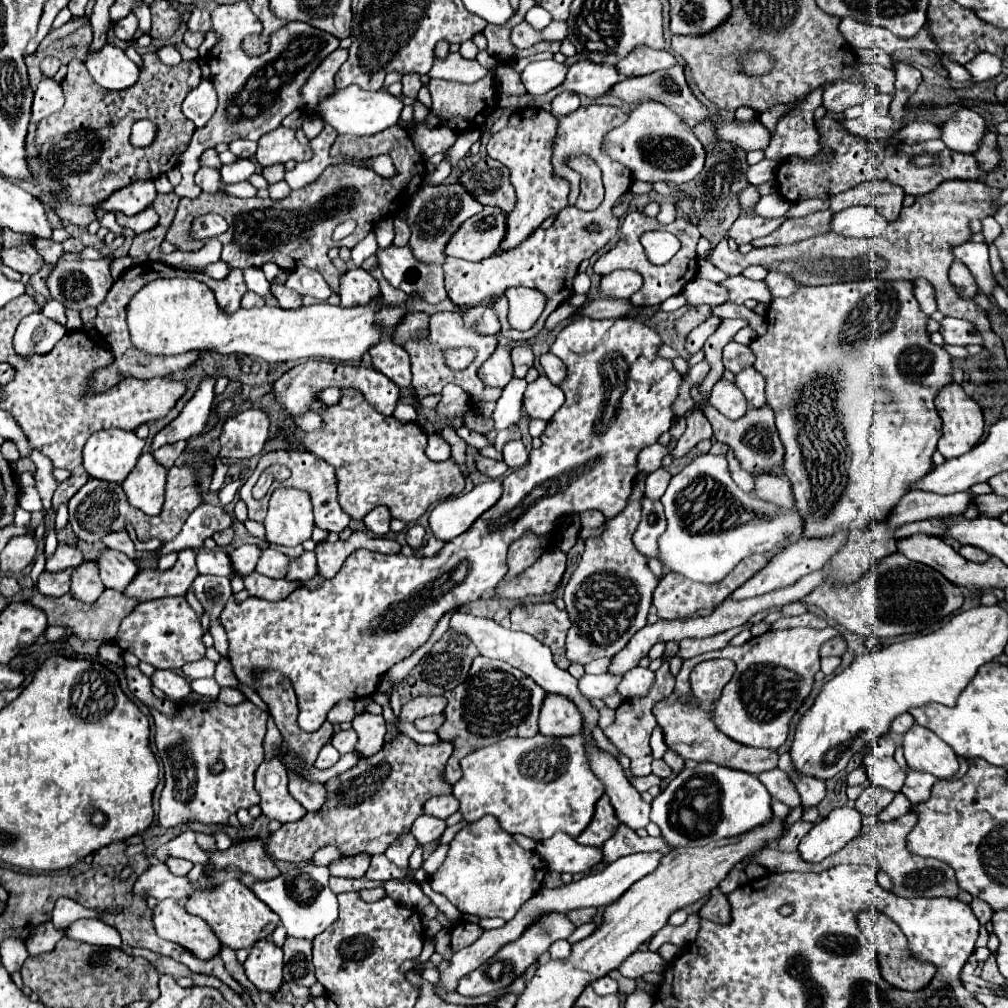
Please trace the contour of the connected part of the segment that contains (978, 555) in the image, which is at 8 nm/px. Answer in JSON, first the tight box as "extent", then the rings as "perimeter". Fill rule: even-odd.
{"extent":[958,545,988,563],"perimeter":[[[962,545],[958,553],[960,553],[964,559],[974,561],[974,563],[982,563],[982,561],[988,559],[988,555],[986,555],[982,549],[978,549],[978,547],[970,547],[970,545]]]}

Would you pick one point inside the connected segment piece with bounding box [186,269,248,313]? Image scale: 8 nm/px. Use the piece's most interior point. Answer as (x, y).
(228, 291)

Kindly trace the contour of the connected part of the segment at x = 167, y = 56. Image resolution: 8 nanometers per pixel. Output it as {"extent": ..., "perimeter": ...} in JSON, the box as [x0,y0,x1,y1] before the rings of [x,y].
{"extent":[156,45,182,65],"perimeter":[[[170,45],[158,47],[158,49],[156,49],[156,55],[158,55],[158,57],[160,57],[160,61],[162,61],[162,63],[166,63],[166,65],[178,65],[178,63],[182,61],[180,53],[178,53],[174,47],[170,47]]]}

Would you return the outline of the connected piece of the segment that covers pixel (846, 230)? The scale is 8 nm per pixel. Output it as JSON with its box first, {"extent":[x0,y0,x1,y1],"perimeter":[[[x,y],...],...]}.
{"extent":[832,207,888,237],"perimeter":[[[848,207],[832,219],[832,231],[846,237],[878,237],[888,227],[884,215],[878,215],[874,207]]]}

